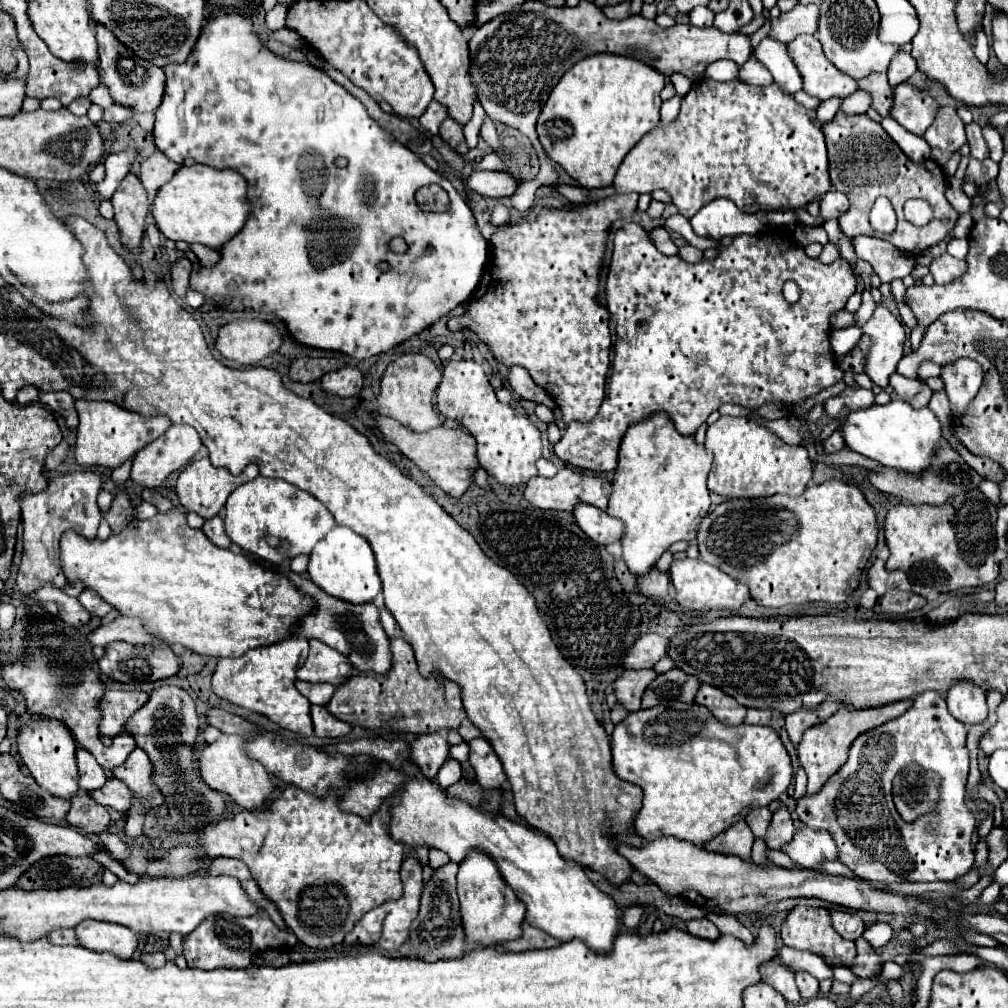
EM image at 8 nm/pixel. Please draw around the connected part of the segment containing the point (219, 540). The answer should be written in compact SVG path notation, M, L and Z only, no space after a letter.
M215 515L215 517L209 519L209 521L205 521L205 525L203 525L201 529L203 529L203 533L205 533L217 547L227 549L227 547L231 545L231 539L229 539L227 533L225 533L225 523L223 523L223 519L221 519L219 515Z

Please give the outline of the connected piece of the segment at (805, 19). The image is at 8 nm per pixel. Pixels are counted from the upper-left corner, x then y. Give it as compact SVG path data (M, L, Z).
M797 5L789 13L781 13L779 19L773 19L769 37L791 43L801 33L817 33L817 19L819 19L819 5Z

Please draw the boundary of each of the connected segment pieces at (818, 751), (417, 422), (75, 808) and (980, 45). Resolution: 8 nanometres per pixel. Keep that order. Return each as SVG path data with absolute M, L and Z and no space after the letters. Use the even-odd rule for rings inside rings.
M905 699L905 701L895 701L889 705L881 705L881 707L873 707L873 709L853 709L849 705L841 705L837 709L837 713L833 713L825 723L817 725L817 727L809 727L809 731L805 731L801 743L797 745L797 757L799 763L803 765L809 783L807 783L807 793L815 793L821 789L821 785L841 767L841 763L845 763L847 759L847 749L853 743L853 739L873 727L883 725L885 721L891 721L899 715L903 715L909 707L913 705L913 699Z
M407 353L407 355L397 357L395 361L391 361L387 365L387 369L381 377L381 389L377 395L381 415L393 417L399 423L403 423L405 427L419 431L419 433L425 431L425 427L435 429L435 427L443 425L441 413L433 409L433 393L439 383L441 383L441 371L429 357L419 355L419 353Z
M79 789L71 801L71 809L65 817L69 825L81 827L87 833L97 833L109 827L109 811L91 799L89 791Z
M978 26L975 36L975 55L979 61L983 64L987 64L990 57L990 47L988 39L982 29L982 26Z

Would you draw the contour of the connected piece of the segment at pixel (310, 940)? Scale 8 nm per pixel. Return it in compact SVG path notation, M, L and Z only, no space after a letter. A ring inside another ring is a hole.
M289 785L275 801L259 811L241 811L233 819L223 817L217 823L209 823L201 833L201 847L209 857L237 857L245 861L265 897L277 903L285 925L309 947L331 947L341 943L367 911L389 899L399 899L403 893L399 867L405 845L391 837L389 799L383 801L369 821L365 821L361 815L343 811L335 791L319 797Z

